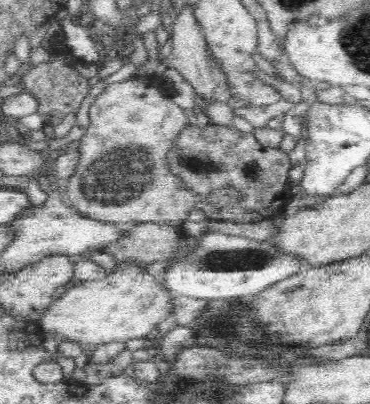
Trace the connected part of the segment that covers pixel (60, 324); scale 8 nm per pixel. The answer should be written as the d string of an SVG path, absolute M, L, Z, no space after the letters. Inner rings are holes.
M141 259L116 262L110 274L70 285L69 290L40 316L38 324L45 332L56 332L60 338L95 345L156 334L157 324L173 314L173 300L177 298L165 287L163 274L147 272L149 264L152 263Z

